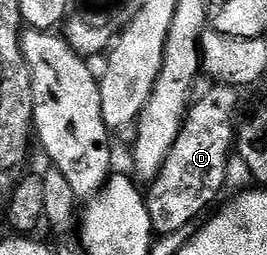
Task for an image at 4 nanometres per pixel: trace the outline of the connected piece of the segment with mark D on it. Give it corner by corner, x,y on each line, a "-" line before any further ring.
216,84
213,85
210,92
199,95
189,105
182,128
178,132
178,140
174,140
174,148
170,148
170,152
166,156
166,164
162,164
158,176
146,190
150,224
157,235
178,232
182,228
195,223
195,218
220,193
225,193
224,181
226,180
227,160
234,153
234,143
238,133
238,119
241,117
240,94
241,91
237,87

